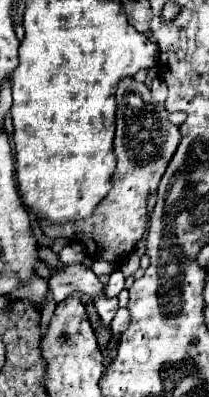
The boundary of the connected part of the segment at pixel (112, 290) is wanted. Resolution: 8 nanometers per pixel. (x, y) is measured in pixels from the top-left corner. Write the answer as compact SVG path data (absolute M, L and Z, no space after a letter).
M115 270L111 276L109 276L109 282L105 286L105 298L115 298L119 296L119 292L123 290L125 286L125 276L121 270Z

